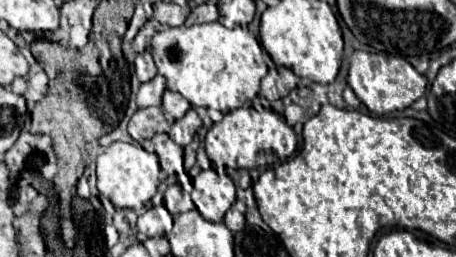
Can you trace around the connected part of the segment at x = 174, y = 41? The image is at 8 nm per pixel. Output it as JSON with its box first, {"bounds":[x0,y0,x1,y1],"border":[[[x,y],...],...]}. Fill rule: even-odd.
{"bounds":[152,23,268,113],"border":[[[222,23],[164,27],[152,39],[152,57],[158,75],[166,77],[166,87],[180,93],[192,107],[210,107],[222,113],[242,107],[260,91],[260,79],[268,67],[262,57],[262,47],[249,31],[248,25],[224,27]]]}

